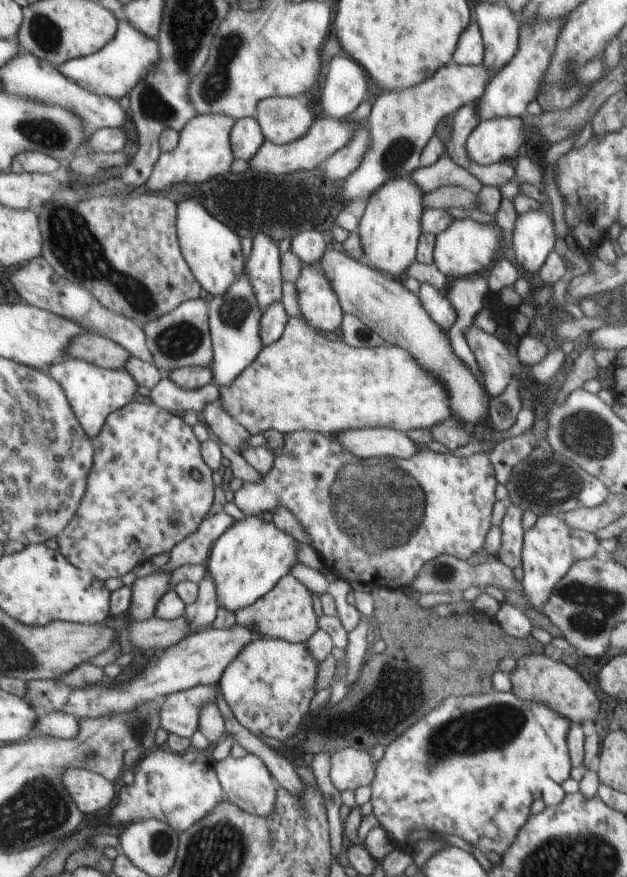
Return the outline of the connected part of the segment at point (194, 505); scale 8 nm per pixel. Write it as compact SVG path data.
M132 401L110 413L98 436L91 438L93 465L87 489L74 518L57 536L58 552L80 570L105 581L121 578L135 566L155 554L170 552L190 536L205 519L212 506L214 484L212 470L201 455L201 444L182 416L164 410L156 404Z

